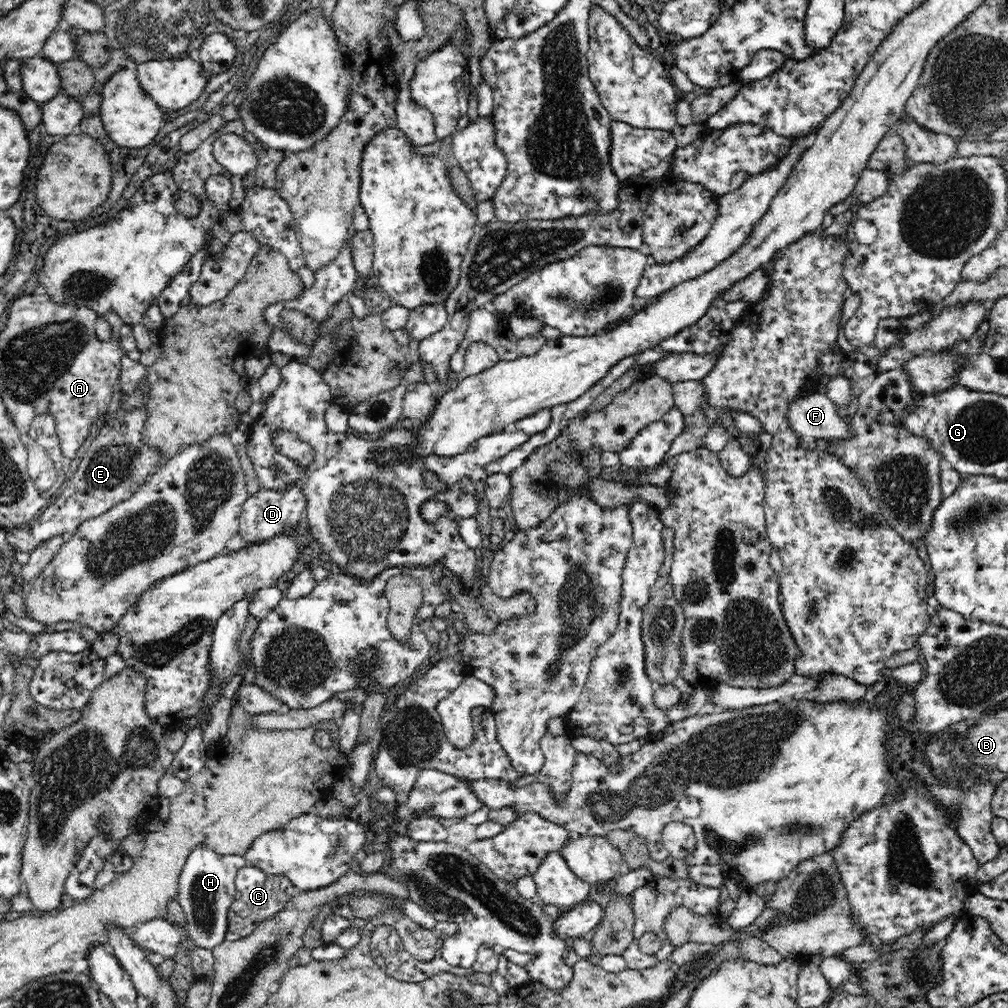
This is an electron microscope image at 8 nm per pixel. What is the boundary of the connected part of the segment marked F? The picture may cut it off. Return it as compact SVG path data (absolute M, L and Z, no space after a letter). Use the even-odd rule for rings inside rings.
M814 393L795 401L786 413L786 423L804 443L826 438L843 440L848 436L848 425L837 412L836 406L825 394Z

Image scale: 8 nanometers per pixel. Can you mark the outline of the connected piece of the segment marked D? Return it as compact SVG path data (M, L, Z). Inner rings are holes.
M298 483L286 487L284 491L266 491L259 486L257 493L248 495L239 521L238 533L242 535L243 549L257 546L276 535L293 535L296 531L301 531L298 526L305 509L306 495L302 494L302 487L298 486Z

